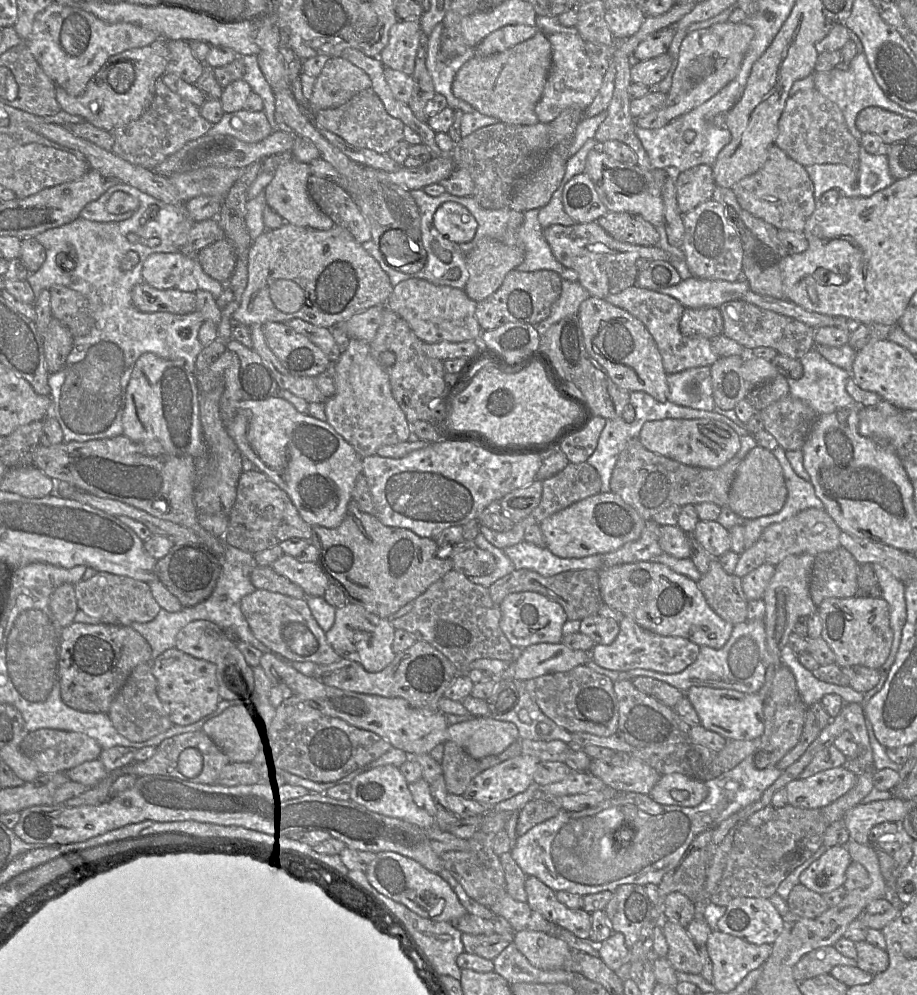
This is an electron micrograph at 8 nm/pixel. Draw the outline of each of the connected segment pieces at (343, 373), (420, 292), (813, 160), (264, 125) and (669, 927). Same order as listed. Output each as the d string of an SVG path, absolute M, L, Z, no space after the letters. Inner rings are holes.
M350 338L347 349L332 364L335 392L324 403L327 422L361 458L375 455L383 446L408 441L411 424L391 391L389 376L371 356L369 343Z
M412 278L393 287L386 307L407 322L413 333L424 343L459 343L476 340L482 334L475 317L477 302L470 299L464 289L435 285L425 279Z
M815 89L790 96L778 121L774 145L803 167L817 164L859 166L859 146L849 132L839 107Z
M241 109L224 113L219 122L208 131L208 135L229 135L247 143L256 143L272 133L272 127L264 111L249 112Z
M662 920L660 924L668 944L666 957L671 966L678 972L700 974L700 951L686 928L668 920Z

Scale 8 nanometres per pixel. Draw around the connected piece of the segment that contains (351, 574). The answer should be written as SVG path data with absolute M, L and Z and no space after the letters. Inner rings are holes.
M353 499L348 503L346 515L342 523L336 528L326 528L323 526L311 526L311 539L310 543L316 550L316 563L322 568L322 570L329 576L331 581L336 582L345 591L348 601L356 603L364 607L367 611L381 617L389 618L397 612L401 607L409 602L413 602L418 596L425 592L428 587L435 581L440 579L448 571L453 569L452 558L444 556L441 548L433 538L421 537L415 534L410 529L401 527L390 527L384 525L375 515L362 511L356 501Z

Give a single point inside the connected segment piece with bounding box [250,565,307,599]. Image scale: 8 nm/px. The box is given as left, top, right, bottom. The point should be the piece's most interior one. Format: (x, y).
(261, 577)

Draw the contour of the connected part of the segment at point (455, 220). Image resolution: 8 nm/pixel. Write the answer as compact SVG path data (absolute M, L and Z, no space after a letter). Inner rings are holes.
M445 202L436 210L435 228L446 238L456 243L471 241L477 231L477 222L471 212L456 202Z

